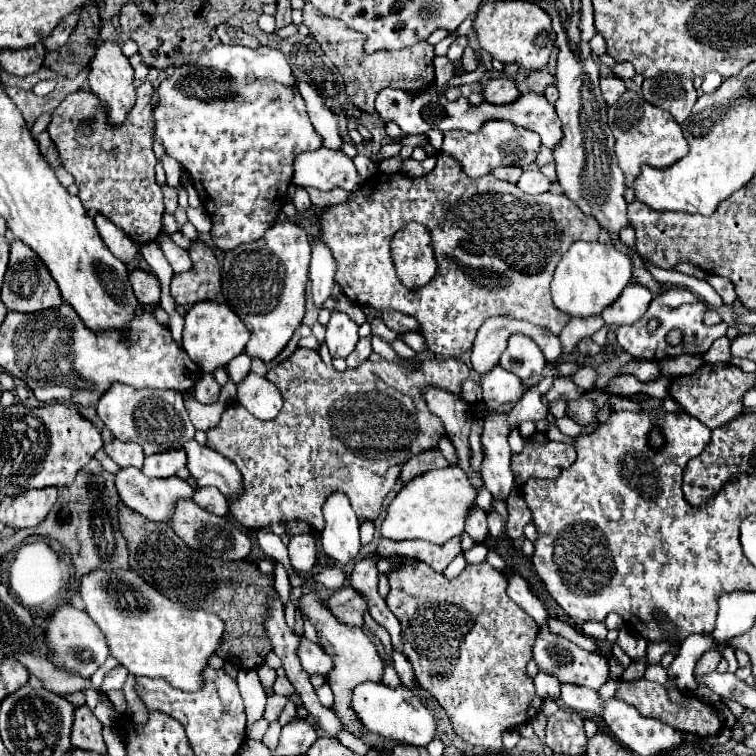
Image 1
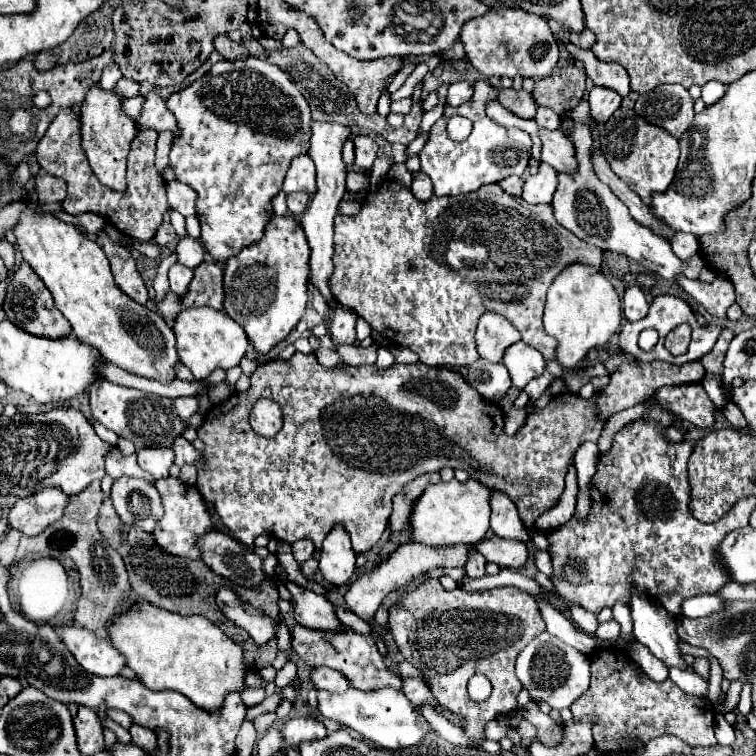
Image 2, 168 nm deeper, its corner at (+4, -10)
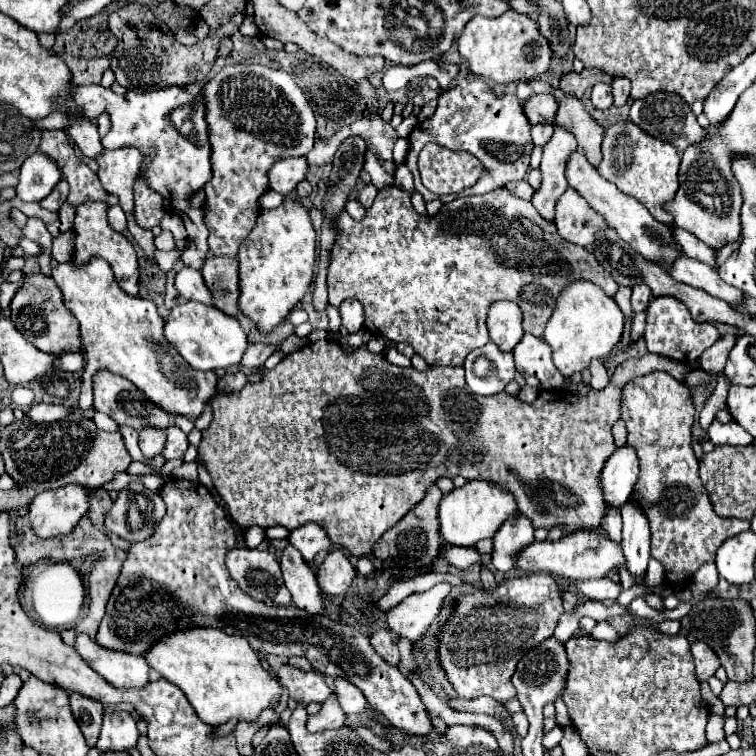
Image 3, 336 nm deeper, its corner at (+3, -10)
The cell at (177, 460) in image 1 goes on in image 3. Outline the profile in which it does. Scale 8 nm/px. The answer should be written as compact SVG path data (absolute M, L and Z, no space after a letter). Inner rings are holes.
M142 428L142 430L140 430L140 440L138 440L138 444L140 444L142 454L144 454L148 460L152 460L152 458L156 458L156 456L162 454L164 442L166 442L166 432L154 430L154 428Z

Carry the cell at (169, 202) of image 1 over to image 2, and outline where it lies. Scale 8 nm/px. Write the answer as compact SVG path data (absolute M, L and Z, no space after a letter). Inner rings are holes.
M163 222L163 224L159 226L157 234L155 234L155 240L157 240L157 244L161 244L161 246L167 246L167 244L169 244L173 238L175 238L175 230L173 230L173 226L171 226L169 222Z

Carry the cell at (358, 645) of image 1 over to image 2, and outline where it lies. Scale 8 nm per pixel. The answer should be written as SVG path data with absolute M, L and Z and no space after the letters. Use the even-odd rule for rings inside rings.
M287 580L287 590L293 596L295 620L303 626L319 626L319 630L341 630L341 622L335 616L333 604L325 596L315 594L309 588L301 588L295 582Z

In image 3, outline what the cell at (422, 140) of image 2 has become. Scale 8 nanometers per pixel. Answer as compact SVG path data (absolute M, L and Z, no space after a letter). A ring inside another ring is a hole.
M398 138L398 140L396 140L396 146L394 146L394 162L396 162L396 166L406 164L408 150L410 150L410 142L408 142L408 138Z

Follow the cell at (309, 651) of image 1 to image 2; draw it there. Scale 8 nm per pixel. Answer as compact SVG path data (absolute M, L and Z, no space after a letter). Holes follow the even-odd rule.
M325 666L313 668L311 680L317 690L329 690L335 694L343 694L349 688L349 682L347 682L347 678L343 678L343 674L335 672L335 670L327 670Z

